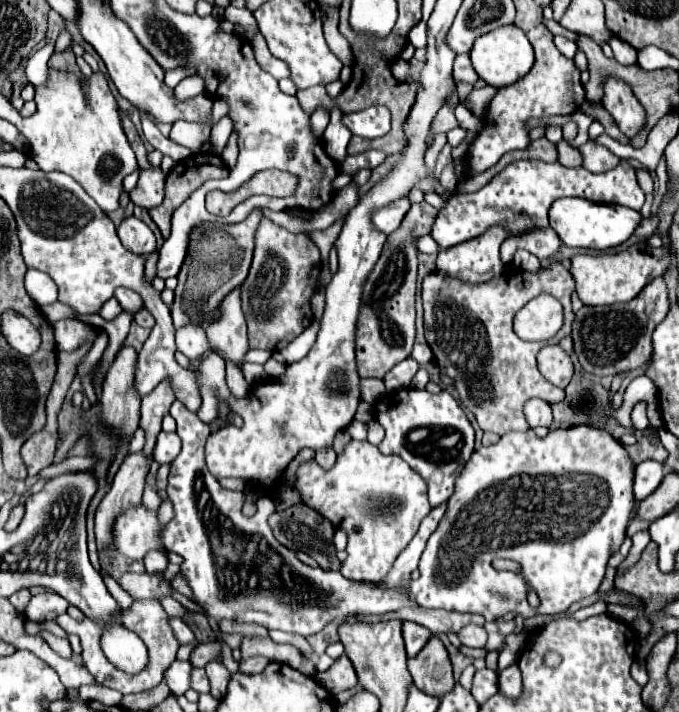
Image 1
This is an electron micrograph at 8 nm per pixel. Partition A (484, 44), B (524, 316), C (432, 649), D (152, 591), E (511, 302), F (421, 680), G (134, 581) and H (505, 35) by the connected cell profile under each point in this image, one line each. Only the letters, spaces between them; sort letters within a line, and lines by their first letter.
A H
B
C F
D G
E

